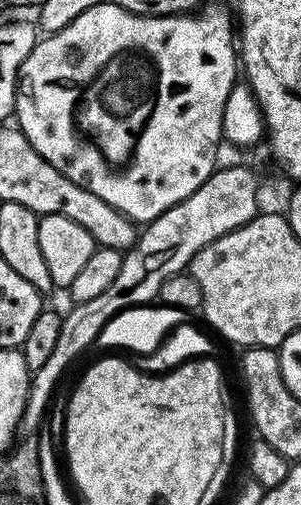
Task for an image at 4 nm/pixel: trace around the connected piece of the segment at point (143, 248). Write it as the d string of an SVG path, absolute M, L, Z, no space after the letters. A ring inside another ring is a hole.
M228 164L227 169L216 168L193 195L189 195L181 203L169 207L157 219L146 222L147 229L138 234L137 240L130 249L123 253L121 274L113 281L113 287L109 287L103 295L86 303L74 304L71 311L63 316L60 338L49 355L49 360L34 370L31 377L31 387L27 391L25 411L19 420L18 432L35 433L43 416L47 413L47 404L51 401L51 392L59 381L59 376L68 367L69 363L89 345L93 345L102 327L106 325L112 316L128 307L150 304L156 300L161 289L161 283L174 274L182 272L190 266L193 255L201 251L213 239L221 239L229 231L249 223L259 213L257 205L257 189L260 178L255 178L255 173L247 169L246 164Z

